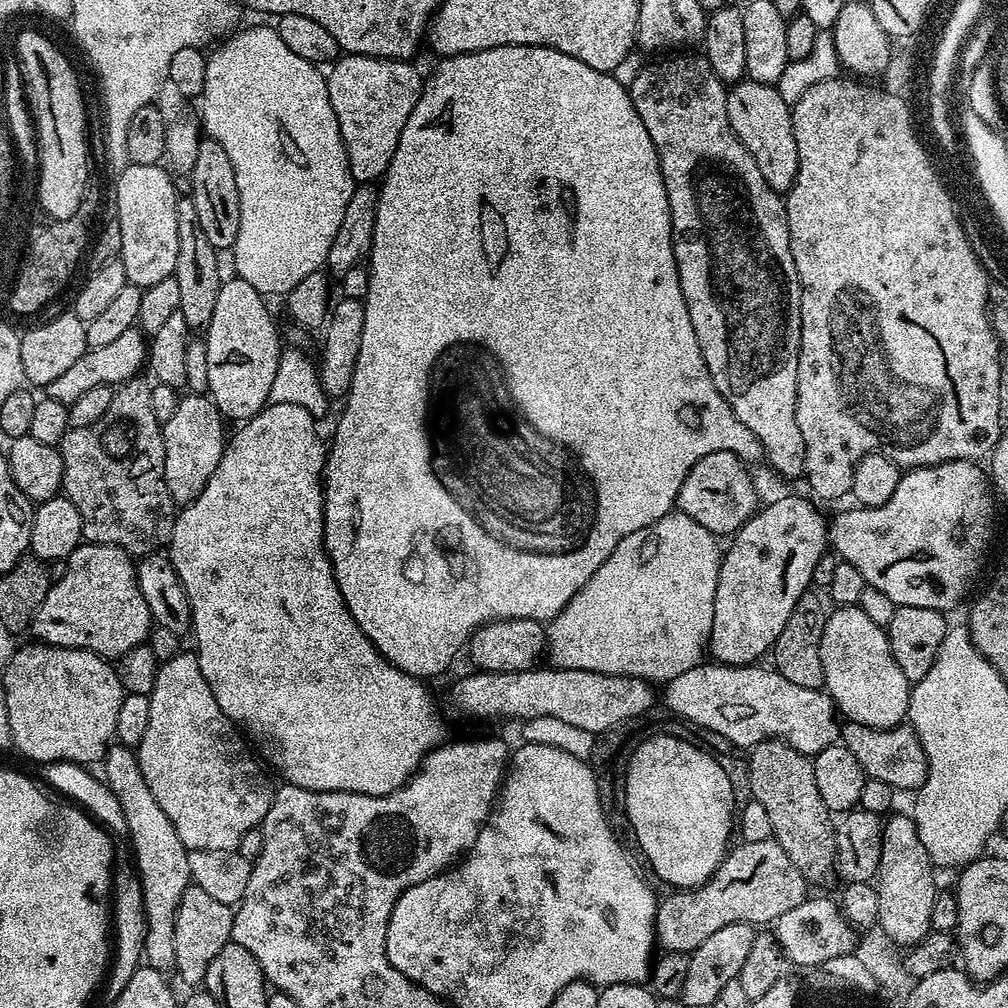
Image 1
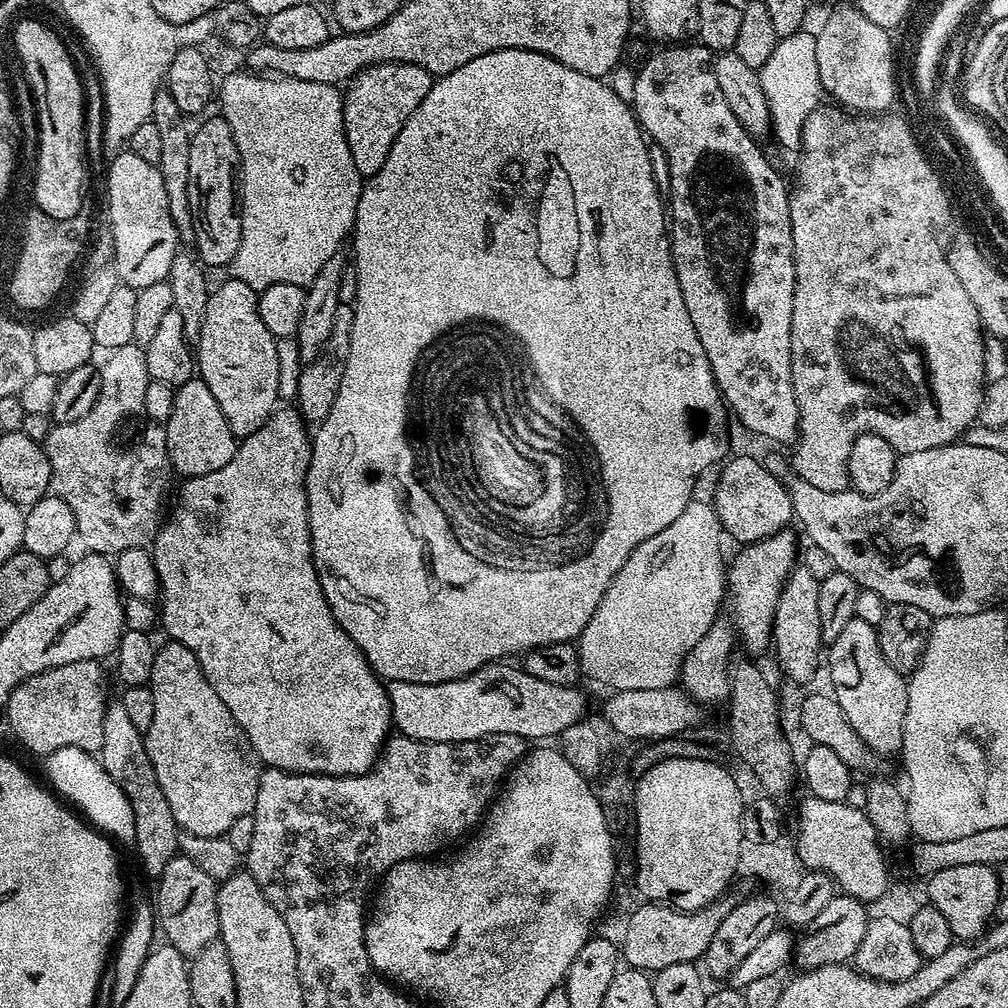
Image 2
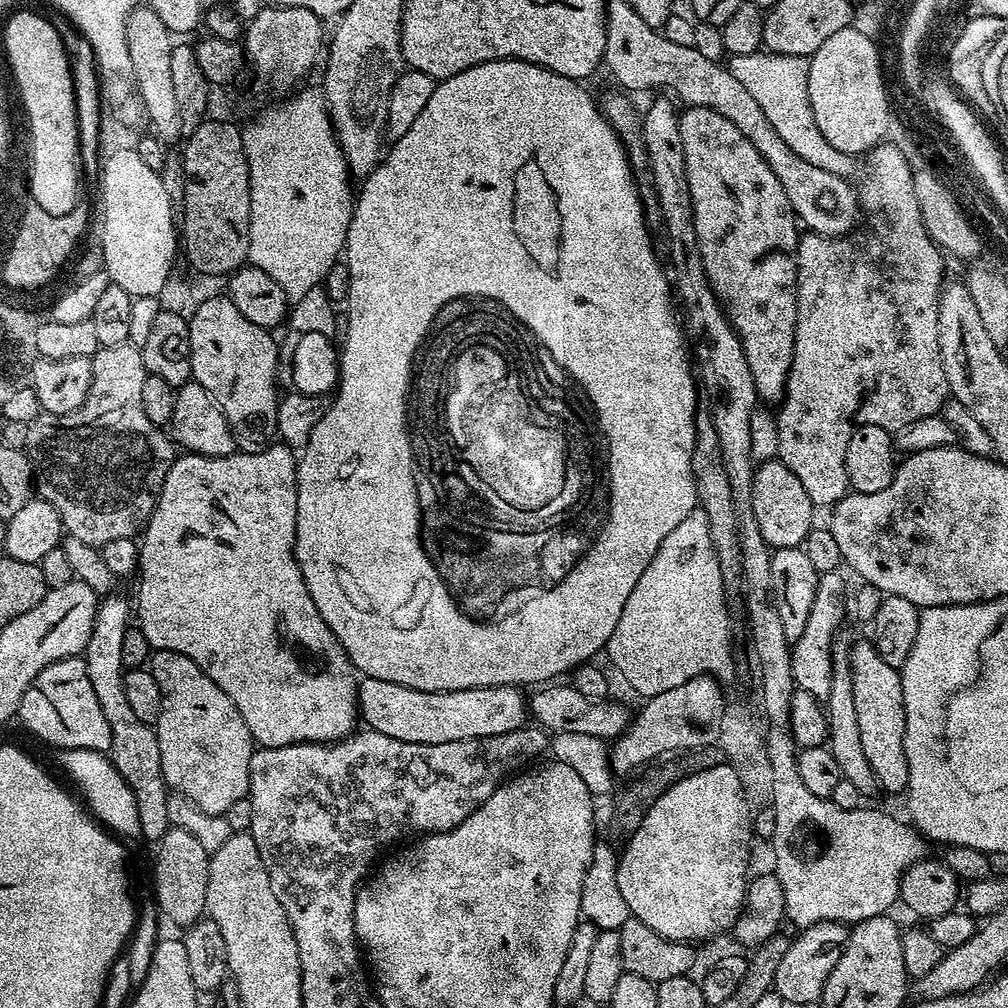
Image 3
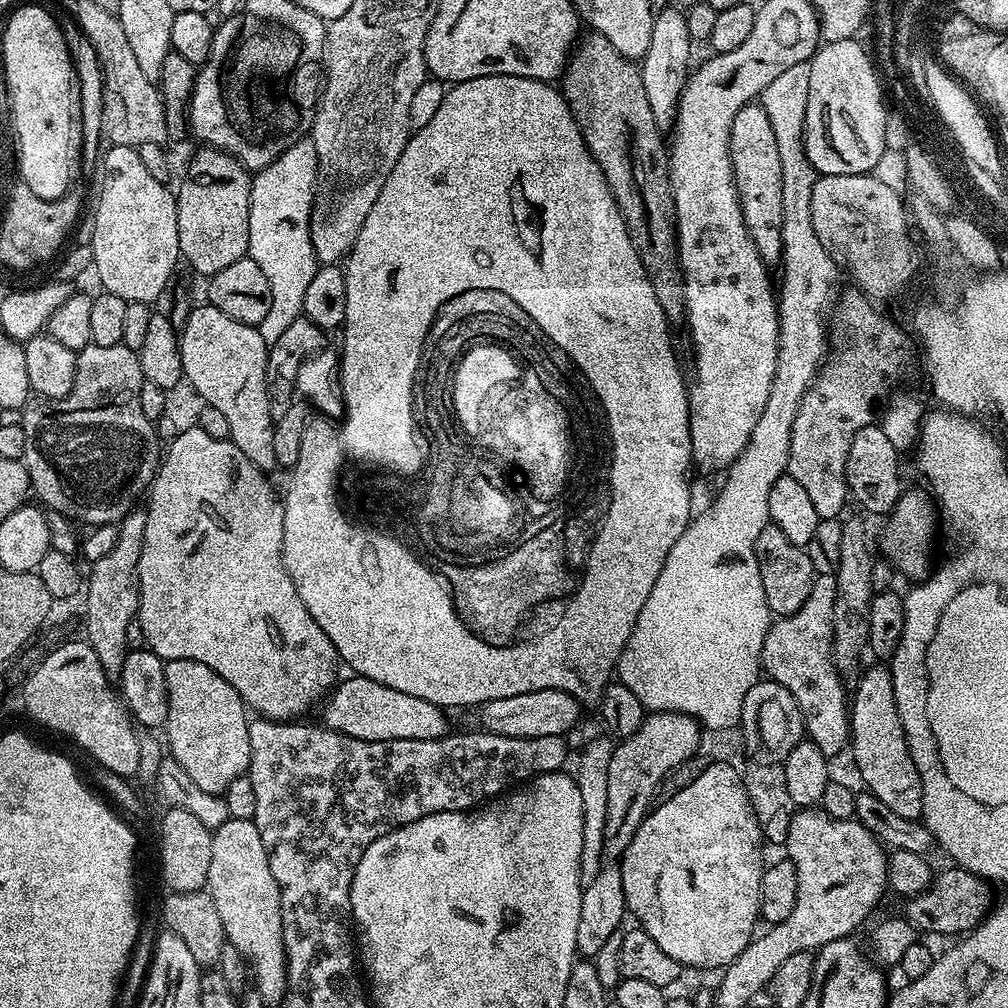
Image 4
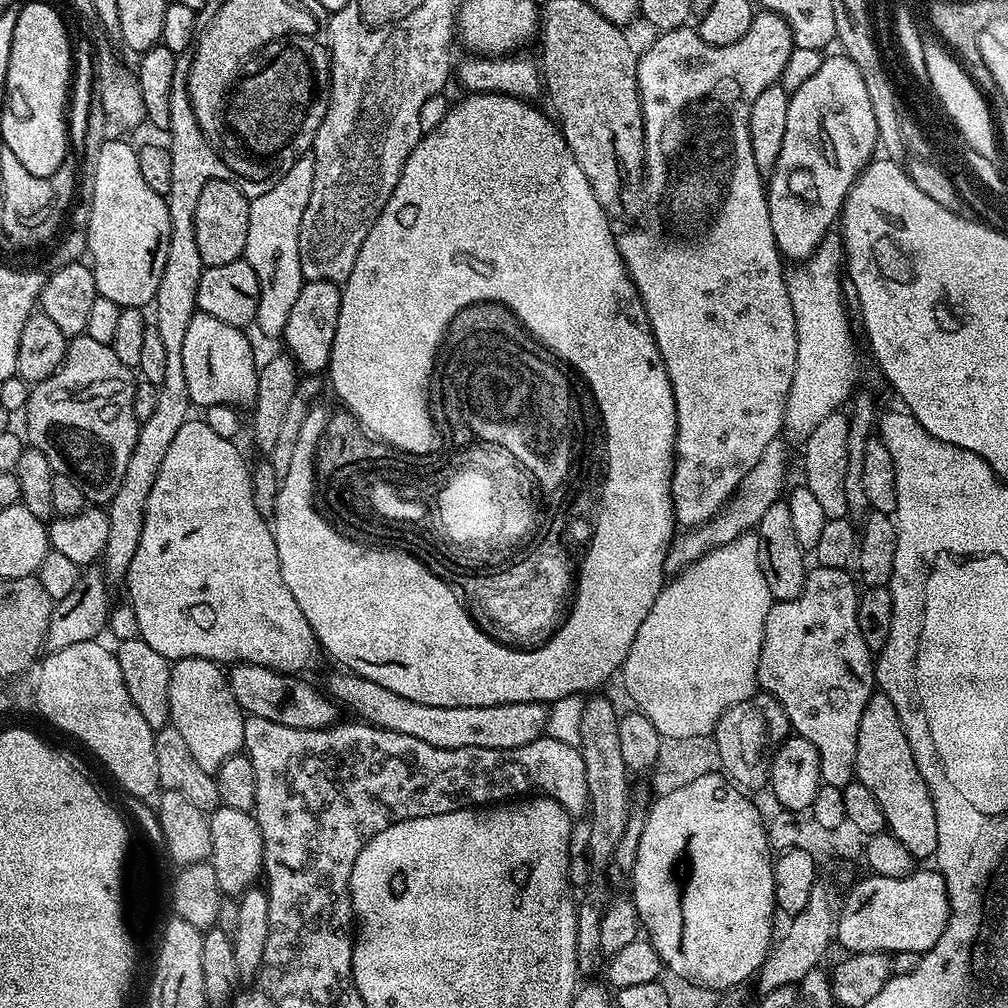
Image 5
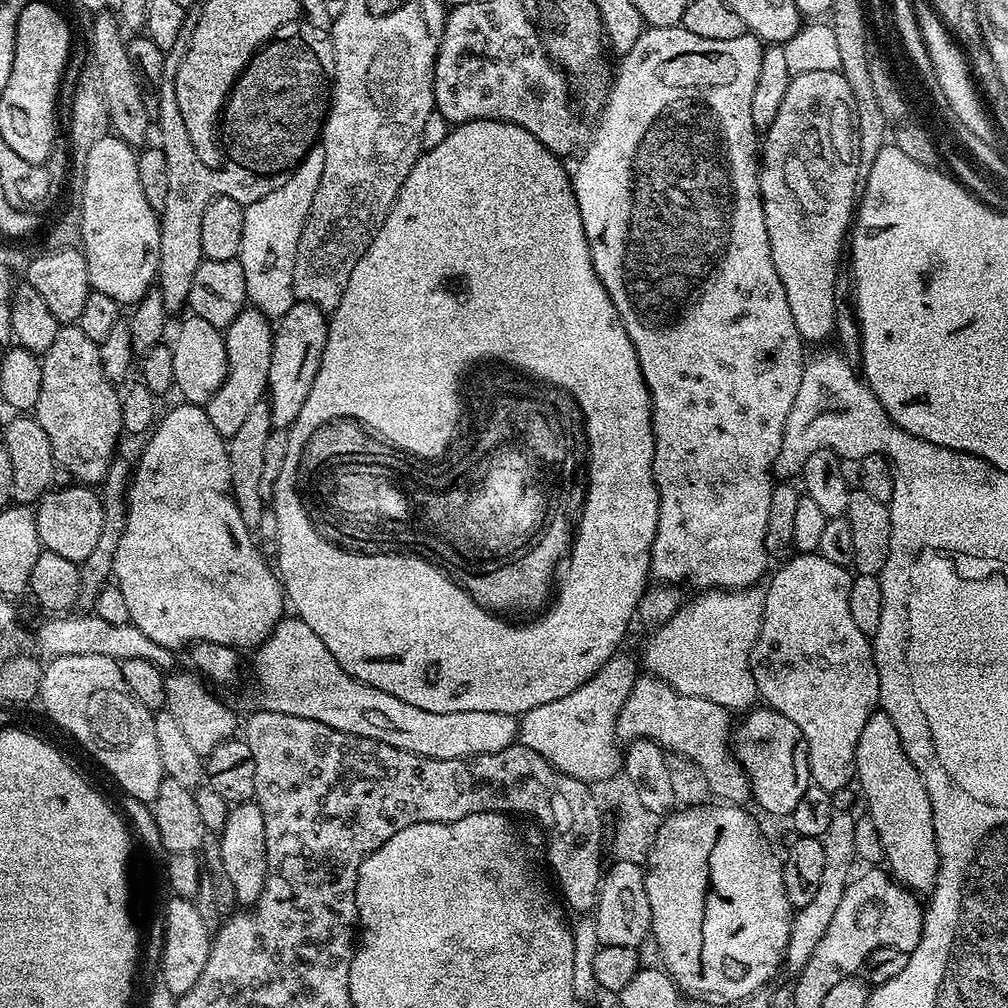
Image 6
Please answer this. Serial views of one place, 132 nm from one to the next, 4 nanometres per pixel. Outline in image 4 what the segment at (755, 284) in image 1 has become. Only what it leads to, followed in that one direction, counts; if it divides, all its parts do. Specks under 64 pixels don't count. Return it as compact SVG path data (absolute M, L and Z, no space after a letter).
M758 102L744 104L730 126L730 158L740 195L740 205L750 238L765 261L779 261L782 250L782 162L778 159L778 141L766 110Z

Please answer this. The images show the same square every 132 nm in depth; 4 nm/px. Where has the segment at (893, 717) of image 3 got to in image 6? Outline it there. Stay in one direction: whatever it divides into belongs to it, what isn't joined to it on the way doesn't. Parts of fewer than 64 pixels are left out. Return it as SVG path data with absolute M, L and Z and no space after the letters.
M882 710L870 714L866 727L862 729L862 738L858 738L856 780L859 791L864 791L864 796L868 799L866 812L867 815L872 816L874 824L877 826L878 838L881 839L883 863L886 865L887 871L897 882L906 888L911 888L913 892L931 893L932 889L936 887L940 855L934 834L934 814L930 806L930 798L923 778L918 774L914 762L910 762L910 758L902 746L902 738L898 738L898 729L894 726L892 719Z

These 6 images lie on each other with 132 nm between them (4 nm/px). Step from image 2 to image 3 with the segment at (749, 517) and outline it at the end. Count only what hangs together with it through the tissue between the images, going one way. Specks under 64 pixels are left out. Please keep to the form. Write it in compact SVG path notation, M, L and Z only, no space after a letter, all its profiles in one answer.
M769 458L756 468L752 487L754 518L758 518L758 530L769 548L799 548L814 527L814 505L802 487L802 482L790 474L788 467L779 458Z

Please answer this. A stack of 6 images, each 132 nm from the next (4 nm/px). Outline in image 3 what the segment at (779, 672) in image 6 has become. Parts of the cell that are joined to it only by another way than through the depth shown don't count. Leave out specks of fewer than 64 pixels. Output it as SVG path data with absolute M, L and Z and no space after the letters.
M840 570L828 572L817 579L814 606L810 606L806 630L802 630L802 638L792 644L792 673L797 689L821 702L830 694L832 644L841 631L844 611L847 613L850 608L850 587L842 573Z

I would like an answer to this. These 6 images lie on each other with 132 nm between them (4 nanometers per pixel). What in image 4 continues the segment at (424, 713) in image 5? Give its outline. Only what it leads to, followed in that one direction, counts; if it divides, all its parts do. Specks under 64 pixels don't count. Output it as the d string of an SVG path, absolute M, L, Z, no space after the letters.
M530 690L530 694L514 694L514 698L498 698L479 705L479 727L485 732L500 734L506 738L550 738L551 736L569 735L568 731L580 720L581 701L574 699L562 690Z

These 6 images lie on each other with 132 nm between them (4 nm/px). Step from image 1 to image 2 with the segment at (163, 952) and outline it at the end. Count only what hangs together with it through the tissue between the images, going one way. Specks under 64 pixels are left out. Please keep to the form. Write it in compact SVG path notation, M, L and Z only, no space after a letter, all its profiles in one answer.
M119 702L109 703L104 709L102 746L98 759L110 778L125 792L134 810L134 850L140 855L145 870L158 874L178 855L181 829L176 826L170 802L166 802L166 794L162 794L162 786L158 786L158 774L154 774L150 754L144 745L144 733L138 730L138 726L134 726L134 722L130 722Z

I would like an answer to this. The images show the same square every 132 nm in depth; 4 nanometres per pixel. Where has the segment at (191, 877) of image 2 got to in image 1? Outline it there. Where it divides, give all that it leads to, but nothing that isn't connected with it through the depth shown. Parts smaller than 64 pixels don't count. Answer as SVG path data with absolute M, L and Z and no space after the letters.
M189 886L182 894L182 902L178 906L178 914L174 922L174 958L176 959L175 975L180 975L188 986L203 985L206 969L214 962L218 950L226 946L232 939L233 909L227 904L216 901L206 894L206 890Z

